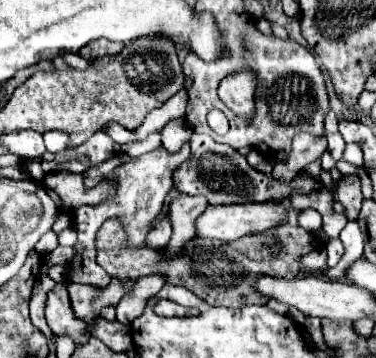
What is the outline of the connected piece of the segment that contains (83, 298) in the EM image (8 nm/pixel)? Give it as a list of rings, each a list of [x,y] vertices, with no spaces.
[[[112,276],[110,286],[106,286],[104,290],[94,290],[94,286],[86,284],[68,284],[68,294],[72,298],[70,302],[76,316],[84,322],[90,322],[100,314],[104,306],[118,306],[122,294],[126,294],[130,286],[134,286],[134,282],[122,282],[120,278]]]

